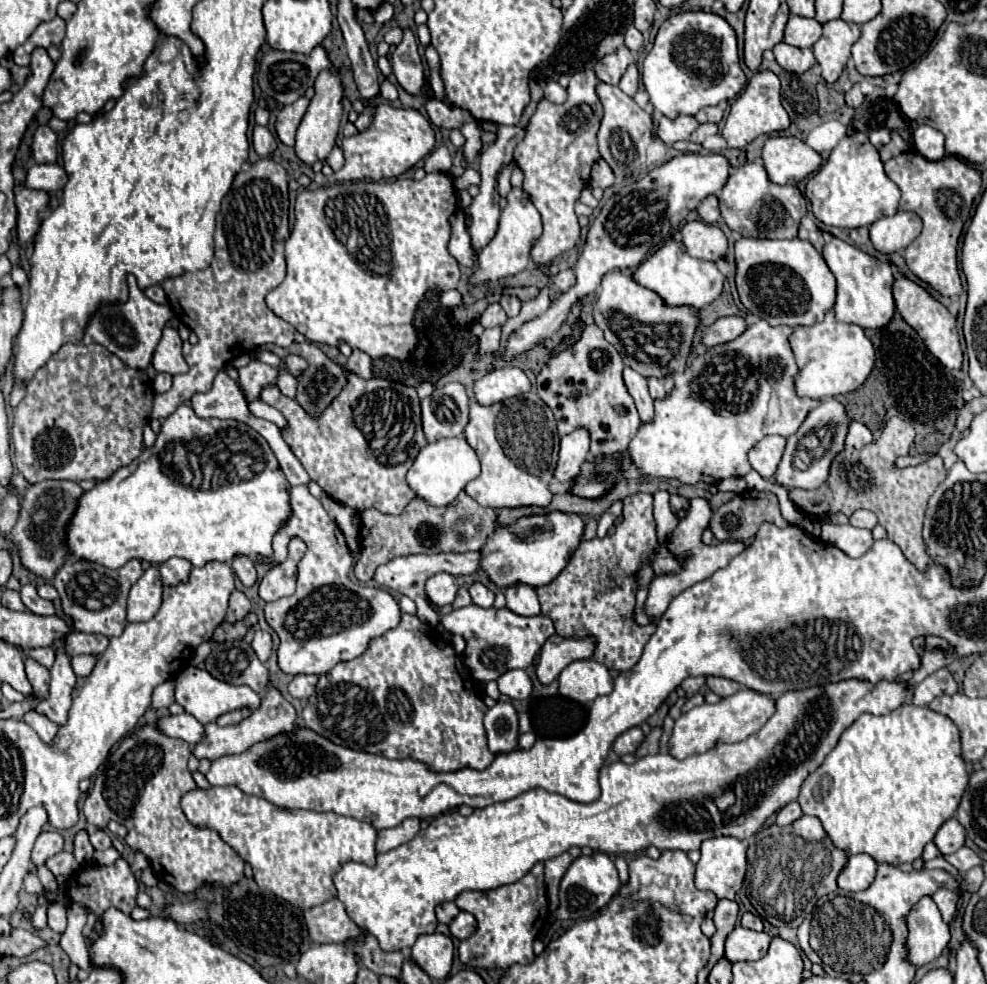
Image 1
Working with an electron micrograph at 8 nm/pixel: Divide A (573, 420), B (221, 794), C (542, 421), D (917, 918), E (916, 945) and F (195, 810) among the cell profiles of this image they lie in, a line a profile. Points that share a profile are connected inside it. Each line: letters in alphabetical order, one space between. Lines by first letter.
A
B F
C
D E

